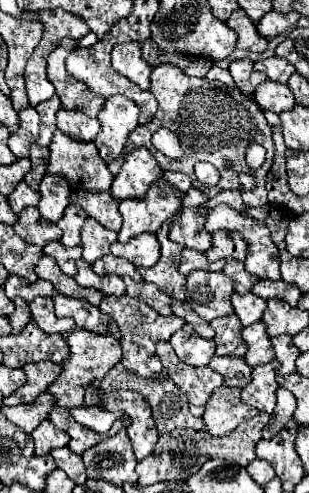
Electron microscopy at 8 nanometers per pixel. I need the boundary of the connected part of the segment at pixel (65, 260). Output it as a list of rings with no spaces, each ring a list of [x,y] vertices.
[[[50,242],[44,248],[44,252],[50,254],[58,262],[58,266],[62,268],[64,274],[68,274],[68,276],[74,276],[76,274],[76,262],[82,258],[82,248],[80,246],[66,248],[60,242]]]

